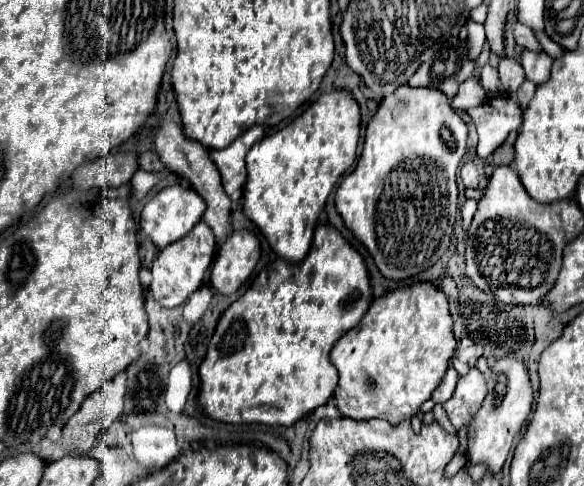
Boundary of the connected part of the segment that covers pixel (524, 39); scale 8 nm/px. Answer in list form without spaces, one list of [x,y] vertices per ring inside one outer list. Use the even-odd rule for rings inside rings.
[[[519,21],[513,25],[513,35],[515,35],[517,45],[521,45],[521,47],[525,47],[525,49],[539,49],[539,47],[541,47],[539,41],[535,39],[533,31],[531,31],[527,25],[519,23]]]

